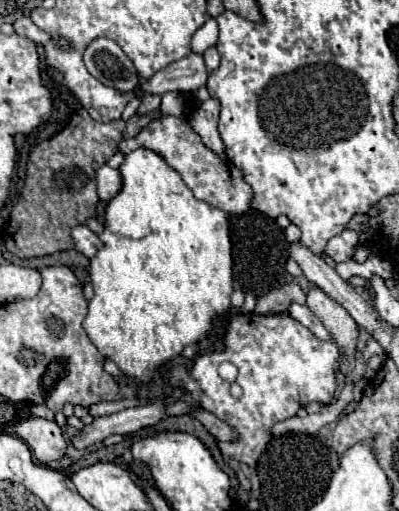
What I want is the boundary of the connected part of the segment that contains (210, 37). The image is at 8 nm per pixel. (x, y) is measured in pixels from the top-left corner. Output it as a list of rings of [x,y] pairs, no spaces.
[[[209,18],[195,34],[191,40],[191,50],[197,54],[203,54],[209,46],[217,44],[217,22]]]

